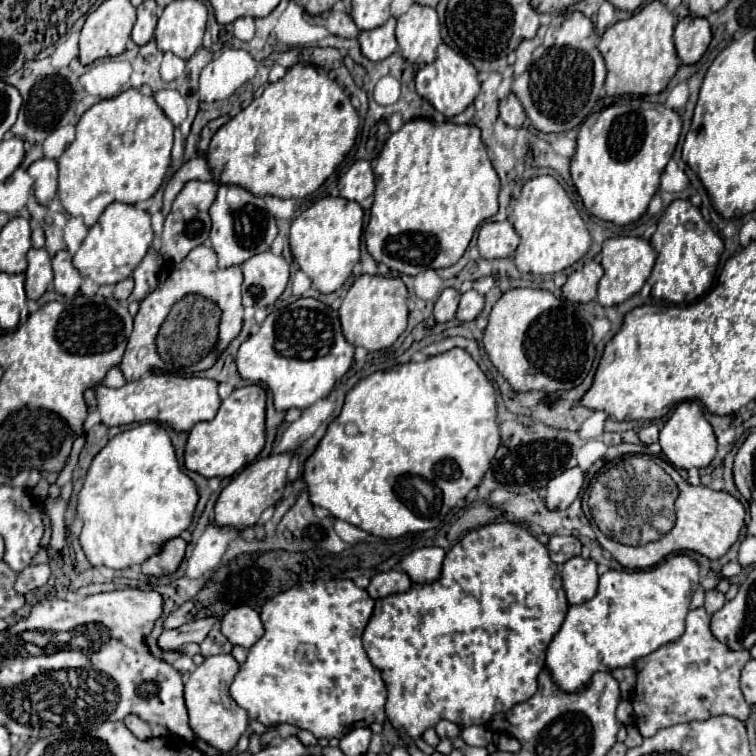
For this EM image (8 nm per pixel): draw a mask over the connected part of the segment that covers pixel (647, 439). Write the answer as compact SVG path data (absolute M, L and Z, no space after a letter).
M650 423L650 425L644 425L644 427L640 429L638 437L640 437L640 441L642 441L644 445L650 445L650 443L658 441L658 425L656 425L656 423Z

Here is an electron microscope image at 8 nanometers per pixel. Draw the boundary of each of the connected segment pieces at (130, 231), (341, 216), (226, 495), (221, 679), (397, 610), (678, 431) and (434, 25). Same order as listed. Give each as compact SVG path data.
M110 203L104 213L98 217L98 221L90 227L88 237L80 245L80 249L74 255L74 267L84 275L90 277L98 285L114 285L134 271L134 267L142 261L146 255L146 249L152 245L152 225L150 215L136 205L126 203Z
M324 197L308 207L290 227L290 249L300 269L312 279L312 285L322 293L332 293L344 285L352 267L360 259L360 235L362 235L364 211L356 201L342 197Z
M282 453L282 455L274 455L274 457L266 457L266 459L258 459L254 463L250 463L248 467L244 467L242 473L238 473L220 493L216 507L214 507L214 525L218 527L232 527L236 531L242 531L246 527L252 527L258 523L260 513L270 507L276 505L286 489L286 469L290 465L292 455Z
M212 655L202 665L196 667L196 671L190 675L190 679L184 685L184 699L194 737L206 741L210 747L218 749L220 753L230 753L248 727L248 713L228 693L228 687L236 677L238 667L240 665L232 655Z
M490 523L484 527L478 527L474 531L468 531L448 553L444 559L444 567L442 567L442 577L434 583L424 583L418 585L414 583L410 587L410 591L400 593L400 595L390 595L390 597L382 597L376 601L374 613L370 623L364 629L362 641L364 641L364 649L368 659L372 661L374 667L378 667L378 671L382 673L382 679L386 683L388 689L388 701L386 701L386 713L390 723L404 731L406 735L410 735L412 739L420 739L422 733L430 727L436 727L436 723L440 719L448 719L454 721L456 725L462 727L470 727L470 725L486 725L492 715L496 713L504 713L506 709L512 709L514 705L530 699L536 689L538 689L538 673L544 667L546 661L546 649L552 641L552 637L558 633L566 613L568 613L568 601L562 589L562 577L560 577L560 569L558 565L550 559L546 547L532 537L530 533L526 533L522 527L512 525L512 523Z
M684 401L676 407L676 411L660 429L660 445L662 445L662 453L676 469L692 469L692 467L702 469L710 465L718 445L716 445L712 425L706 421L702 405L698 401Z
M412 3L412 7L398 17L396 39L400 55L412 63L426 65L436 59L436 47L442 43L440 19L436 9Z

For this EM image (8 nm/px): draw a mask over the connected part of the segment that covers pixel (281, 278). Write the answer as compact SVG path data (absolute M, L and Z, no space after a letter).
M264 251L258 253L254 257L250 257L248 261L242 263L242 273L244 273L244 283L242 283L242 303L244 305L256 305L256 307L266 307L272 305L278 295L284 291L288 277L290 277L290 269L288 263L284 261L282 255L274 255L272 251Z

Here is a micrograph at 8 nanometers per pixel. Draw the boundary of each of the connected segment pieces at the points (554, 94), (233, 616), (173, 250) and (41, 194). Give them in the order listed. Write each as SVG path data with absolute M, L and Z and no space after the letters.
M580 11L558 15L552 25L542 25L534 39L516 49L512 93L520 99L532 127L544 133L562 133L580 125L592 111L606 81L606 65L600 55L594 23Z
M240 605L222 617L222 633L232 645L242 645L248 649L262 637L264 627L256 609Z
M188 181L186 187L180 191L176 197L170 213L166 215L164 221L164 231L162 231L162 245L160 253L166 261L182 261L194 247L206 243L208 233L210 233L210 215L208 209L214 201L214 193L218 191L216 181Z
M42 157L28 167L28 173L34 179L34 195L36 195L38 203L48 205L52 201L52 197L56 195L56 187L58 187L58 165L56 165L56 161Z

